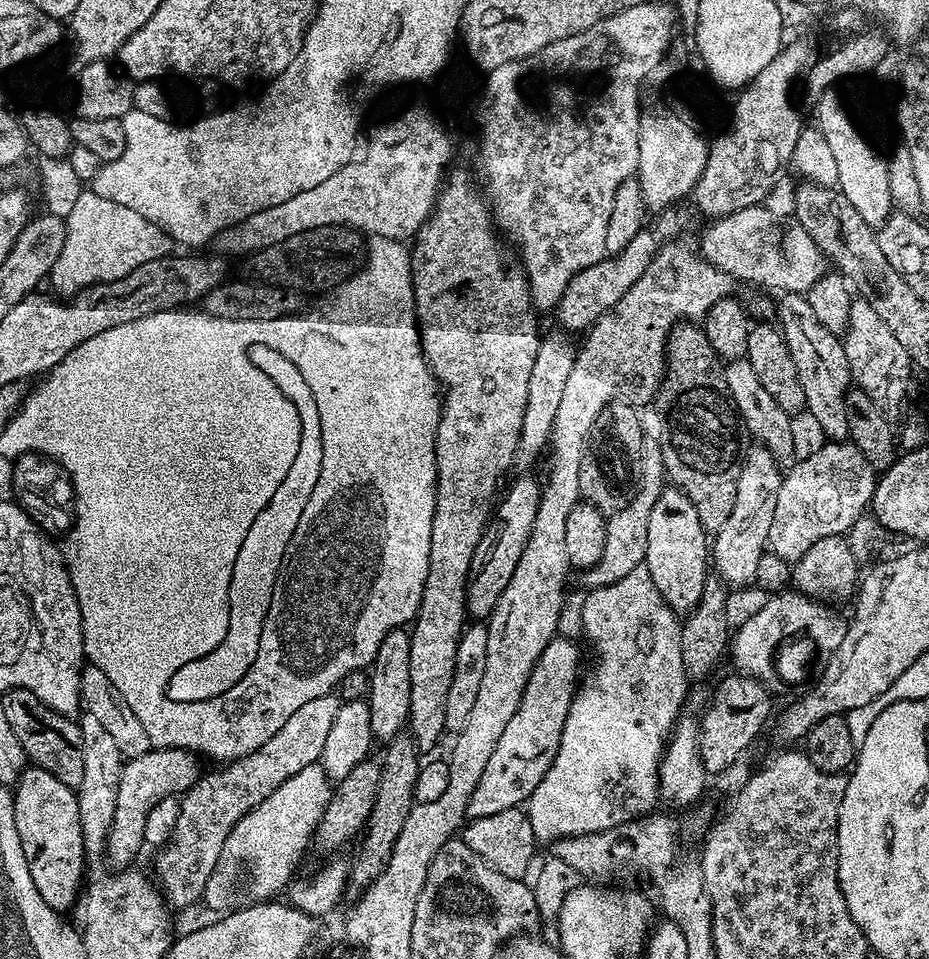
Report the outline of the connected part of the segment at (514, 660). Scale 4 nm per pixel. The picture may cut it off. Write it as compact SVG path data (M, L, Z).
M669 242L657 252L656 256L650 262L650 266L646 270L646 274L642 274L642 278L638 278L638 282L634 282L634 286L630 286L630 290L626 290L626 294L617 304L612 307L610 315L600 316L591 328L587 329L586 335L583 337L584 345L579 345L576 353L576 361L574 362L574 370L570 370L570 378L566 381L566 386L562 390L562 399L558 405L558 410L554 413L554 426L552 427L552 438L550 441L550 451L548 456L548 477L543 477L542 487L540 490L540 501L538 502L538 512L534 517L532 529L530 530L530 538L526 542L526 550L522 550L522 558L518 558L518 566L514 566L514 575L510 577L510 583L506 585L506 590L502 590L502 598L498 598L498 606L494 606L492 615L486 621L488 637L486 638L486 671L482 673L482 682L478 689L478 695L474 701L474 707L470 709L470 715L466 718L466 726L462 726L460 732L455 733L452 744L452 756L447 757L448 769L450 770L450 782L446 785L446 791L435 800L435 804L440 804L440 800L448 800L448 796L464 796L464 800L470 802L470 798L474 794L474 790L478 786L478 778L482 778L482 770L486 770L486 762L490 762L490 754L494 754L494 746L498 746L498 738L502 738L502 730L506 730L506 722L510 722L510 718L514 718L514 710L518 710L522 694L526 690L526 682L532 676L534 666L538 662L538 658L542 654L542 650L546 650L548 643L557 635L556 627L560 624L560 611L564 608L564 583L568 580L568 572L570 573L570 565L566 558L566 517L570 514L570 510L574 508L576 503L581 499L580 487L578 486L578 474L582 470L582 454L588 447L588 437L592 435L592 427L598 418L598 414L602 414L602 410L606 405L611 404L613 400L619 398L633 406L641 406L655 397L662 379L662 369L666 363L666 341L669 332L672 331L672 325L677 322L700 322L703 321L704 315L718 303L719 300L727 300L733 295L732 287L734 281L730 274L726 274L722 270L718 270L714 265L708 263L699 251L687 248L684 244L676 244L678 242Z

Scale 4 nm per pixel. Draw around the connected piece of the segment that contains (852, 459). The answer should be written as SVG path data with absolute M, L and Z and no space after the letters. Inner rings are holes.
M824 442L817 452L804 456L783 473L768 548L778 558L794 562L821 538L844 536L871 505L878 476L851 442Z

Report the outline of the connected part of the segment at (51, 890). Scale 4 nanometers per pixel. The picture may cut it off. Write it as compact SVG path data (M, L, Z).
M28 766L14 785L12 801L14 826L18 830L22 854L26 854L26 866L30 866L30 878L34 878L34 890L42 894L42 902L46 902L46 906L64 914L75 902L76 895L78 900L85 883L86 853L76 792L66 786L66 782L58 782L54 774Z

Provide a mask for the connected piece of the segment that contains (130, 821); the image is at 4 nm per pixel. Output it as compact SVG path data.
M153 748L151 752L142 754L133 760L125 760L124 769L120 775L118 782L118 799L115 802L114 822L111 824L110 834L106 846L107 859L111 859L116 865L115 867L128 866L132 859L136 856L136 851L140 847L145 847L144 841L144 823L147 815L154 805L168 796L179 797L190 786L194 786L194 782L199 780L202 775L201 761L198 759L197 753L187 752L185 748Z

